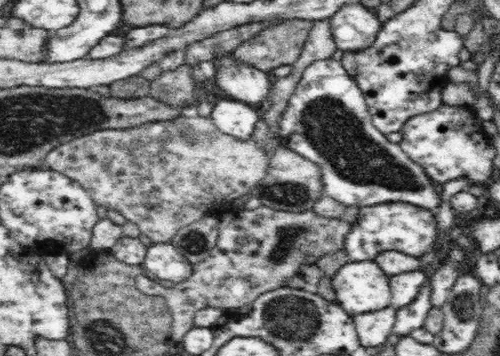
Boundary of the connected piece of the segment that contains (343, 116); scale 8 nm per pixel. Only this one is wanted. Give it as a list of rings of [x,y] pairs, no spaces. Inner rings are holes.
[[[326,58],[323,60],[313,61],[304,70],[294,93],[288,100],[287,109],[284,111],[284,115],[282,115],[280,122],[282,122],[279,124],[279,131],[282,131],[283,138],[282,147],[291,149],[292,151],[299,153],[301,156],[304,156],[306,159],[312,160],[312,163],[318,164],[320,171],[322,171],[323,191],[320,192],[322,197],[331,197],[344,205],[360,208],[380,205],[380,203],[404,202],[430,210],[432,213],[436,213],[436,211],[438,211],[442,200],[438,191],[436,191],[436,187],[433,185],[433,181],[426,175],[426,172],[423,170],[423,167],[420,167],[420,164],[414,163],[407,156],[407,152],[400,147],[400,144],[390,142],[383,132],[378,131],[376,126],[372,124],[372,115],[368,109],[366,99],[363,96],[361,89],[357,86],[356,80],[347,72],[346,68],[341,63],[341,60]]]

